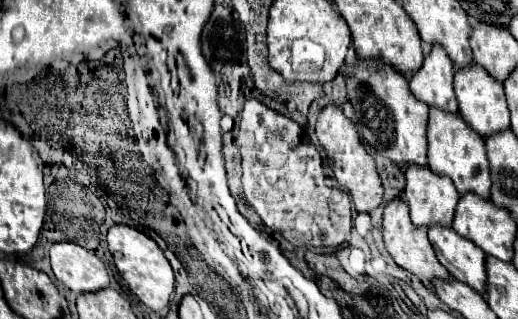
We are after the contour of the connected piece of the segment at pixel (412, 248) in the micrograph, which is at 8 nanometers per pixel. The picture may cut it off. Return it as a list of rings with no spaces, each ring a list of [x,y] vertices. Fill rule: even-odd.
[[[400,197],[392,199],[386,209],[384,209],[384,227],[382,227],[382,233],[384,233],[384,245],[386,245],[386,251],[392,255],[392,259],[396,261],[396,265],[400,265],[402,269],[410,271],[412,275],[416,275],[426,287],[432,287],[432,281],[434,279],[442,279],[442,281],[448,281],[450,279],[450,273],[436,261],[436,255],[434,255],[434,249],[428,241],[428,235],[424,229],[416,229],[408,217],[408,207],[404,205],[404,201]]]

